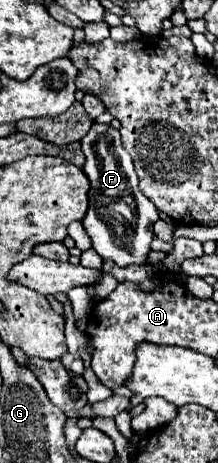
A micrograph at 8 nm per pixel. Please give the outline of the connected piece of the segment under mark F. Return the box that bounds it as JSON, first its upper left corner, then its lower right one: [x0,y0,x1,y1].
[80,123,158,267]

